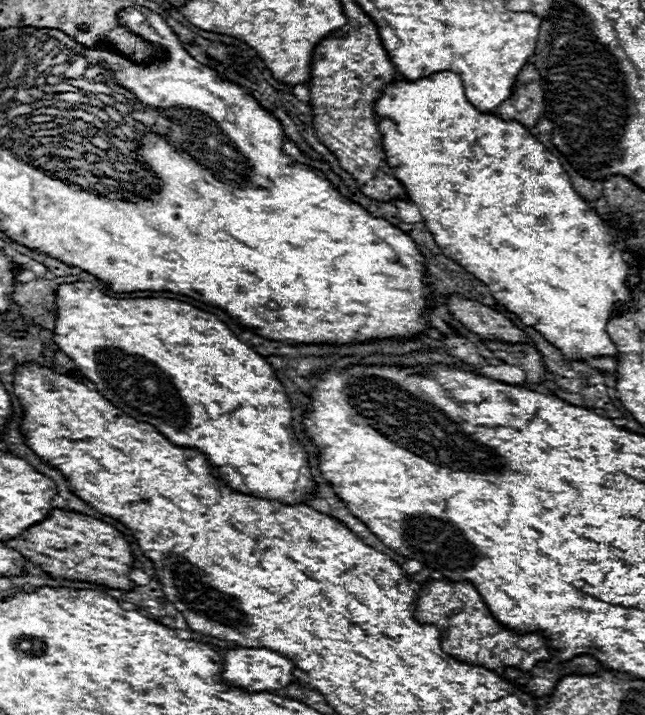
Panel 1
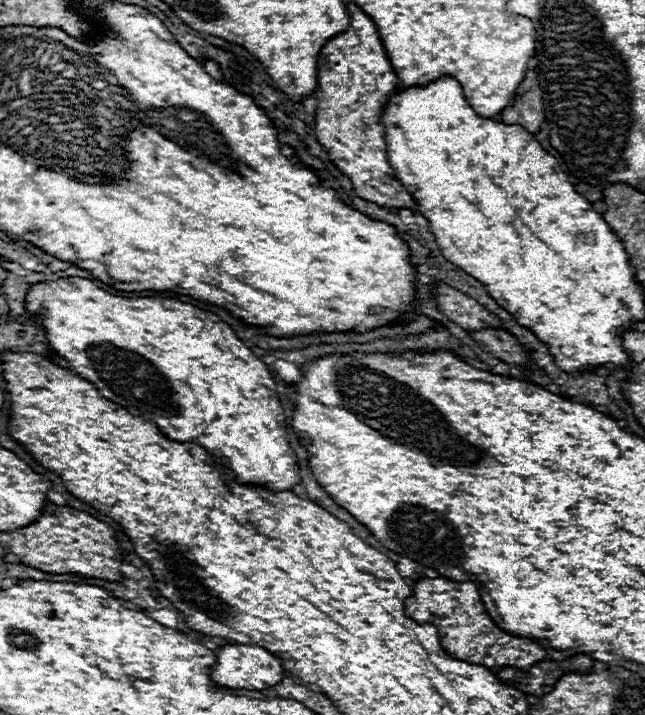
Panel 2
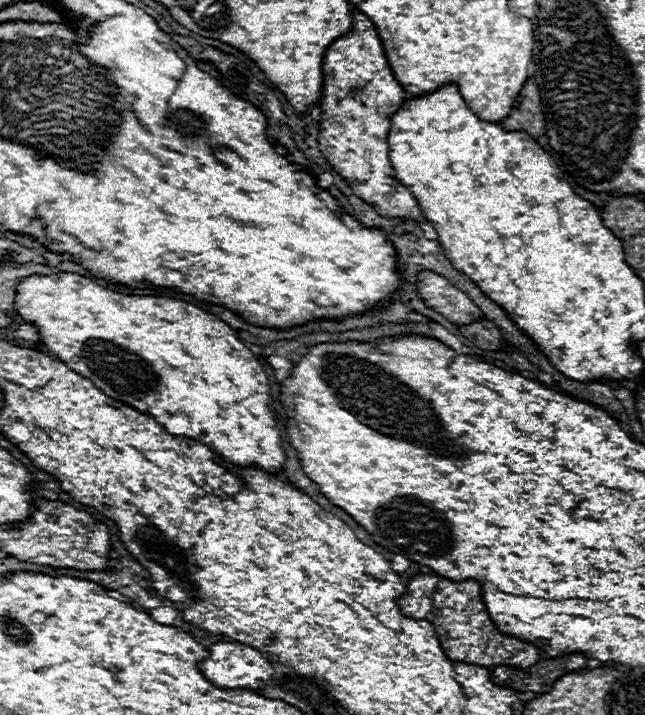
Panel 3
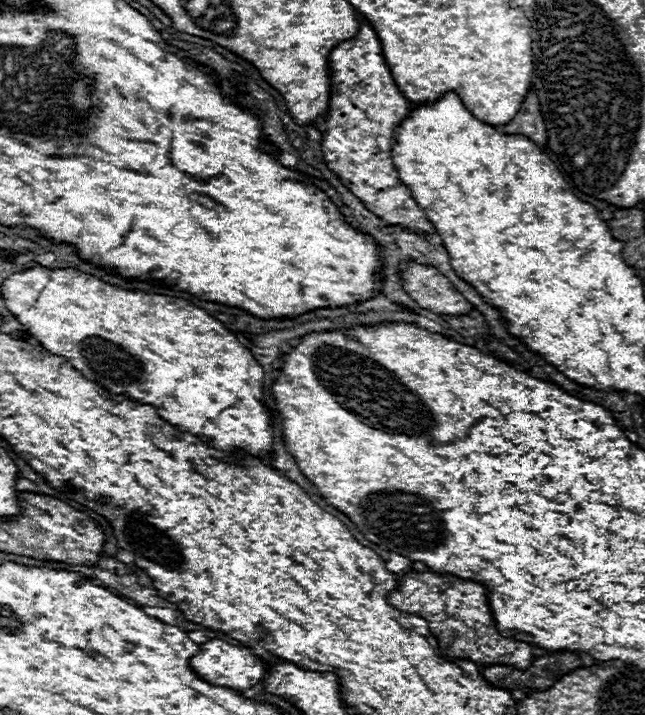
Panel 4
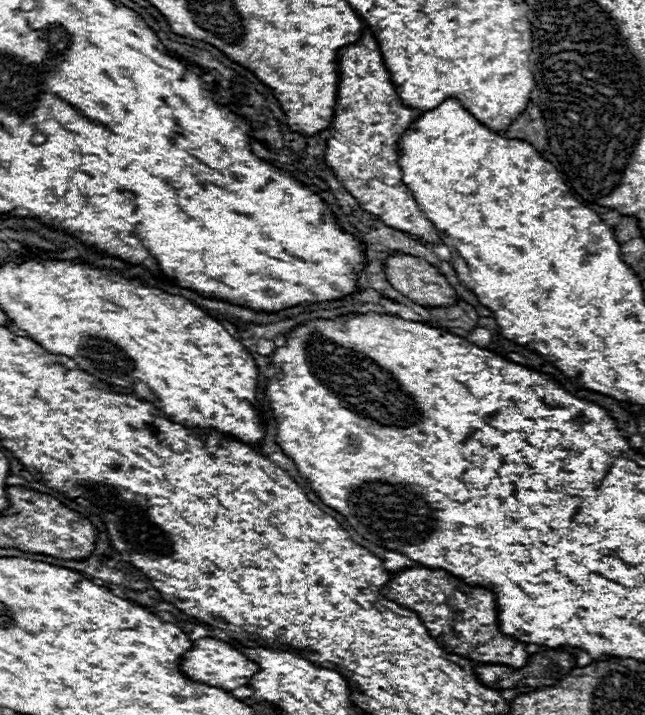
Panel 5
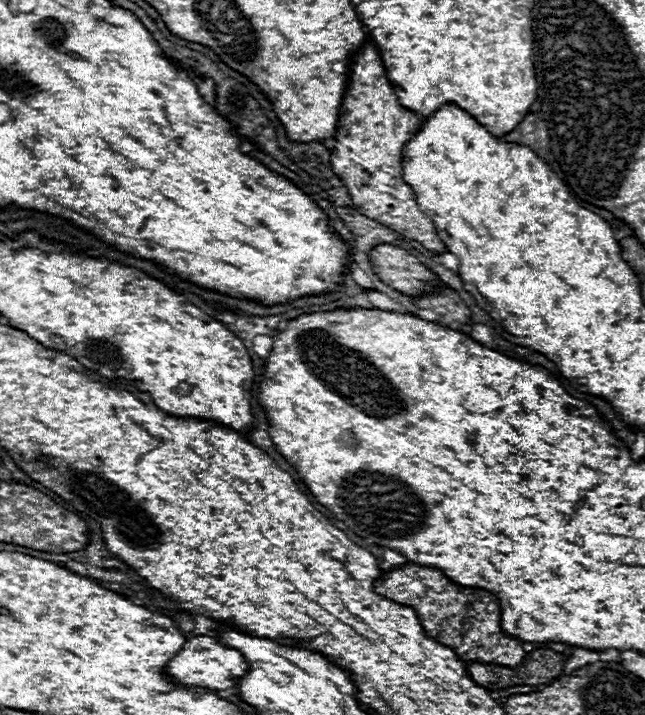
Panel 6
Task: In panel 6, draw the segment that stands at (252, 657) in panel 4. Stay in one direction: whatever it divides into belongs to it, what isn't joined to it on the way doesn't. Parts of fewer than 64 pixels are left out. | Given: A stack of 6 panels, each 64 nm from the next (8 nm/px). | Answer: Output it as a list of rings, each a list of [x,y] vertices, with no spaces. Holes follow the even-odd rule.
[[[210,636],[188,638],[186,648],[182,648],[182,652],[178,652],[178,656],[174,656],[174,660],[170,660],[170,664],[168,664],[168,674],[176,682],[180,682],[184,686],[202,686],[202,688],[210,688],[210,690],[234,688],[246,672],[250,672],[250,666],[244,660],[244,656],[238,650],[228,648]]]

